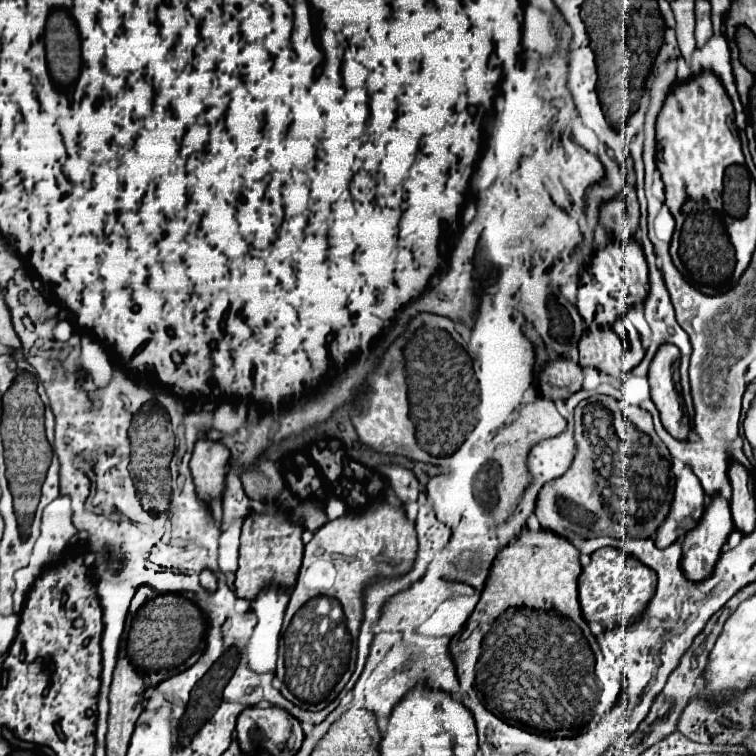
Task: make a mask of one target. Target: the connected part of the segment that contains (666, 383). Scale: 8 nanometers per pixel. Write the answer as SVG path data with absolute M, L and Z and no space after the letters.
M663 344L655 354L649 368L651 398L659 410L665 430L677 440L689 440L689 418L681 404L679 392L679 350L671 344Z

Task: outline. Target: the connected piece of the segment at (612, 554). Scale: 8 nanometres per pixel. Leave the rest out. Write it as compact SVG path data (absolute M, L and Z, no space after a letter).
M601 548L591 556L589 566L583 568L579 576L579 602L581 602L581 612L587 622L599 622L603 630L615 630L615 628L625 628L629 622L637 622L641 614L645 614L645 606L649 606L649 598L653 598L653 590L657 588L657 574L641 564L635 558L625 556L617 548Z

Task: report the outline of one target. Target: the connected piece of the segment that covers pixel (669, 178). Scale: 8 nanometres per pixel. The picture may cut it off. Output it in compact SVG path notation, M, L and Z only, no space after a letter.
M705 70L699 76L695 76L693 80L685 82L685 84L677 84L671 90L671 94L667 96L665 106L657 118L657 168L667 186L665 198L675 200L679 210L683 208L683 204L689 198L713 206L715 198L721 196L721 192L723 192L725 168L731 164L745 164L737 126L735 126L735 110L733 110L733 104L727 96L725 88L721 86L719 78Z

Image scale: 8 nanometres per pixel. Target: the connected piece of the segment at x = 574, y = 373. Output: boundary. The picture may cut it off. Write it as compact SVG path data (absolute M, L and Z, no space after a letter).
M555 358L539 376L541 394L549 400L567 400L583 388L583 370L567 358Z

